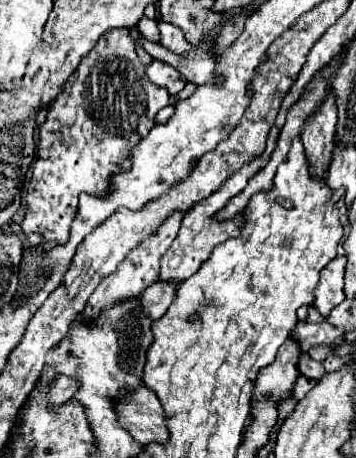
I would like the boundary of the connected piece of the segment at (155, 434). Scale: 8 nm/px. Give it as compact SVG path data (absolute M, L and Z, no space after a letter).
M140 384L134 390L128 390L120 396L120 400L114 406L118 414L118 422L130 436L140 442L166 442L166 416L164 410L152 390L148 390L144 384Z

